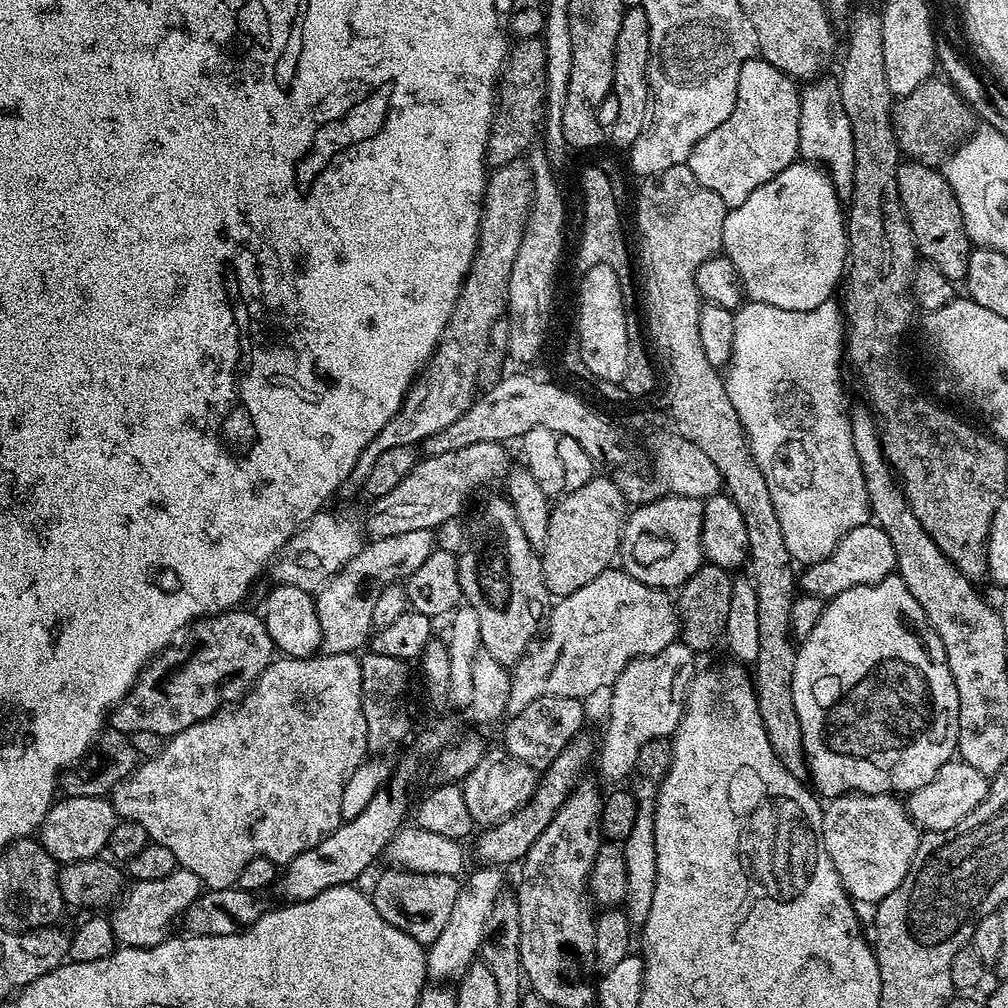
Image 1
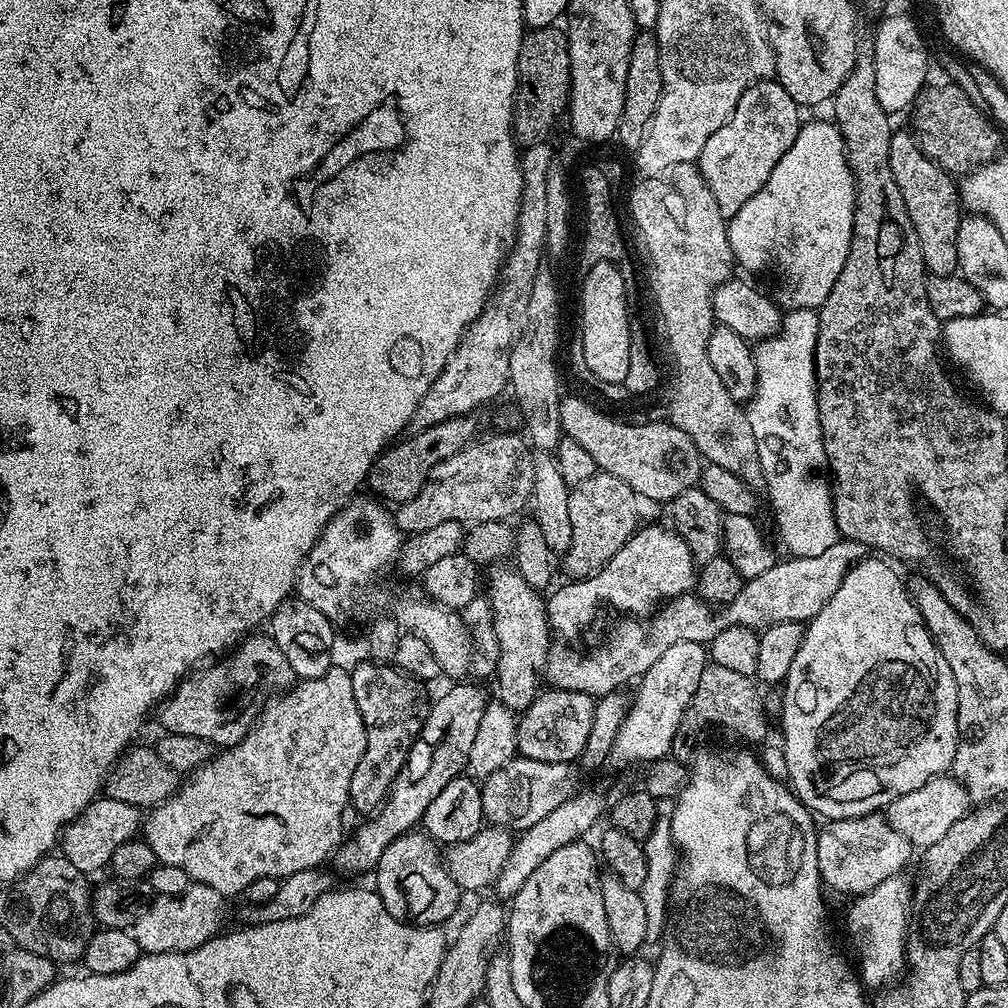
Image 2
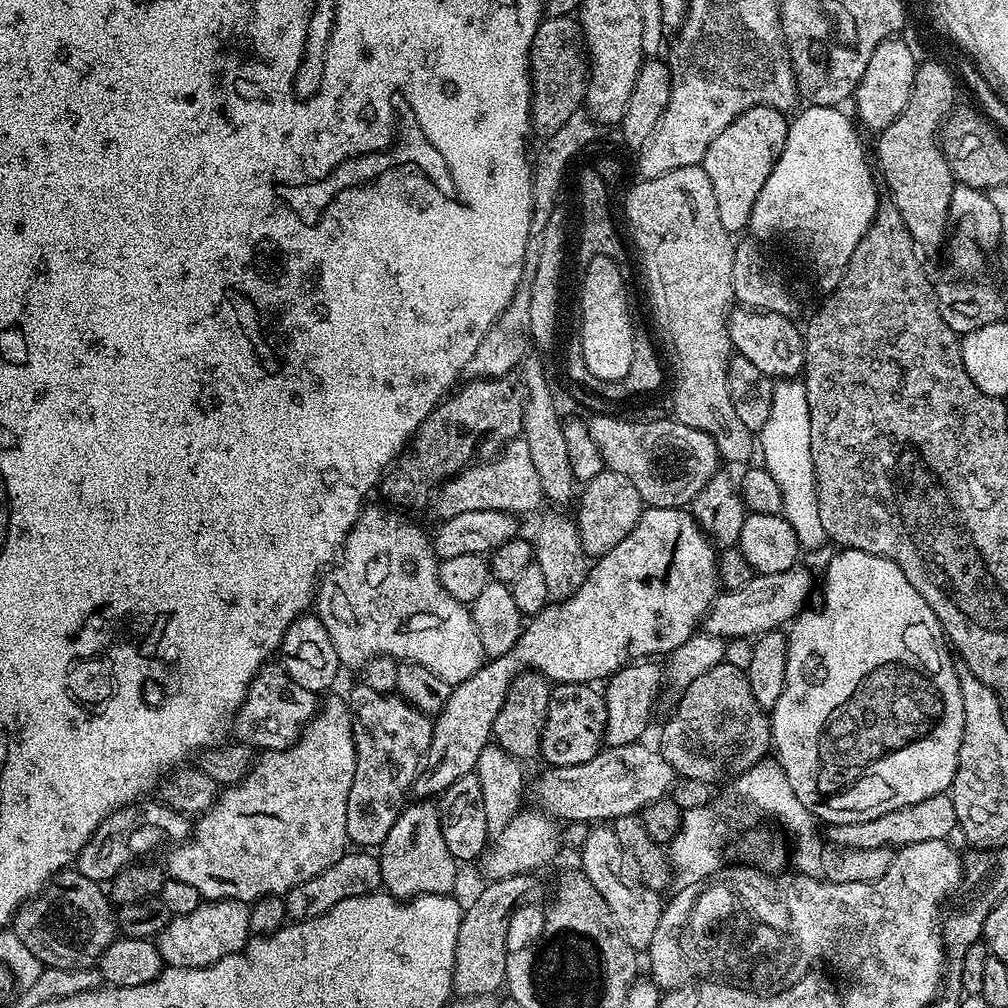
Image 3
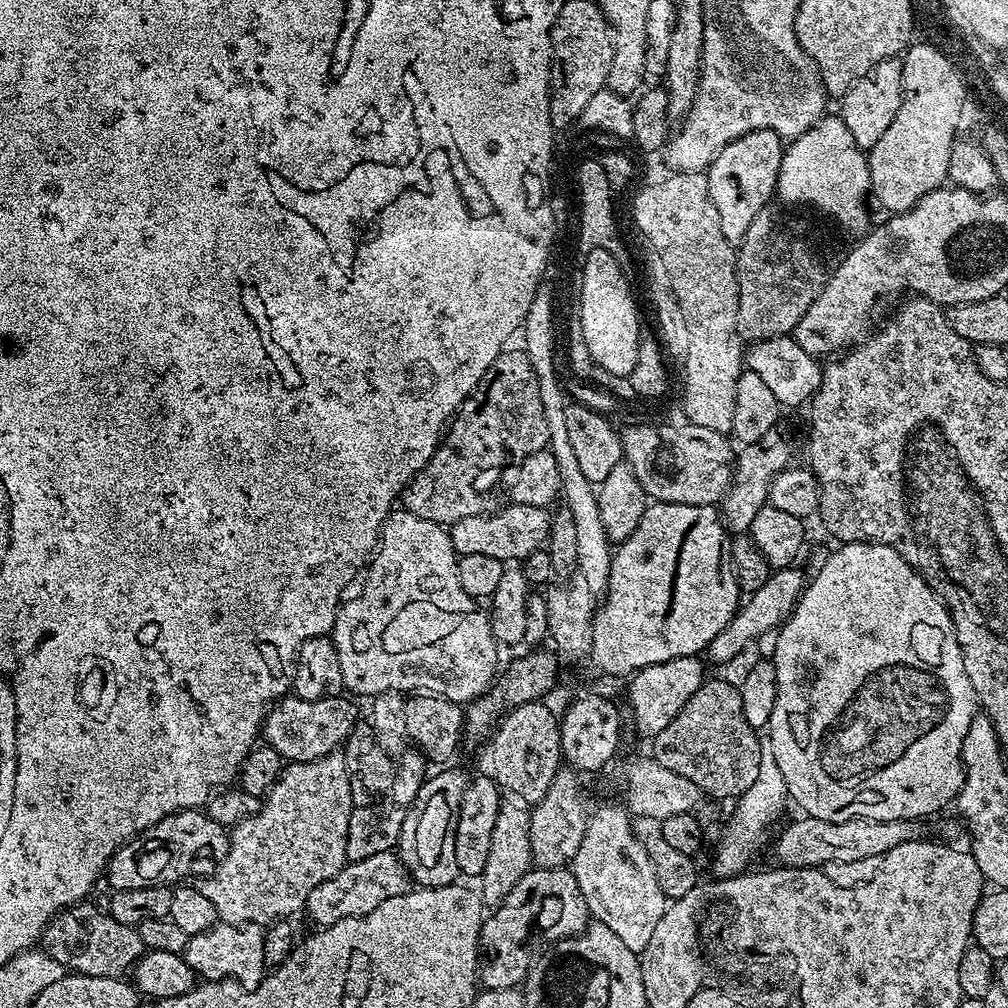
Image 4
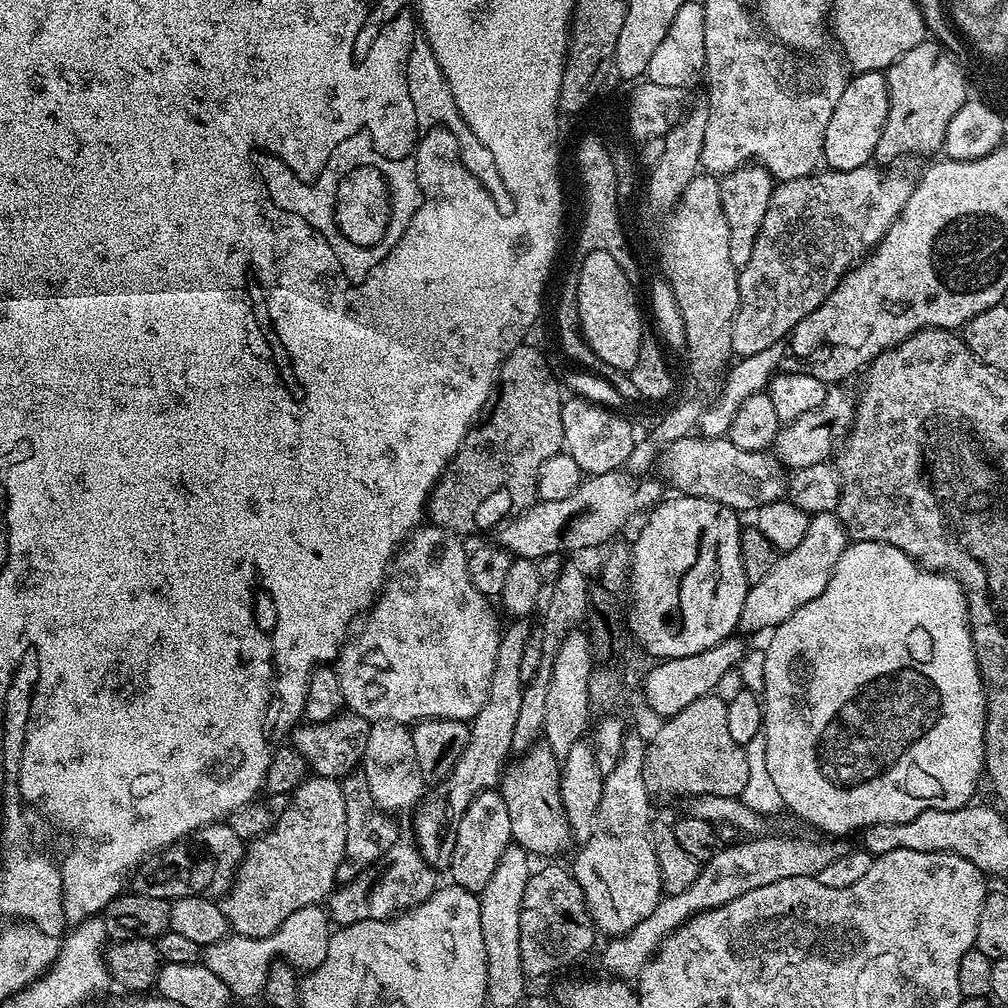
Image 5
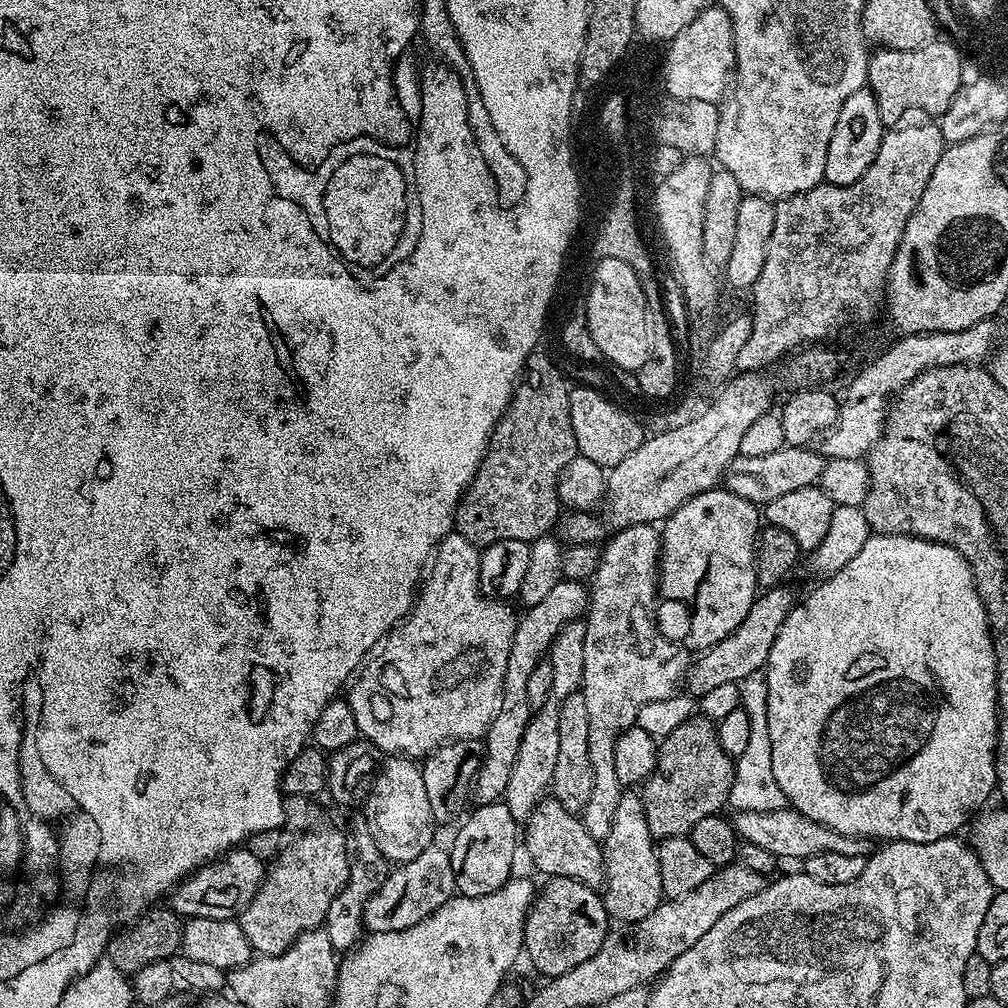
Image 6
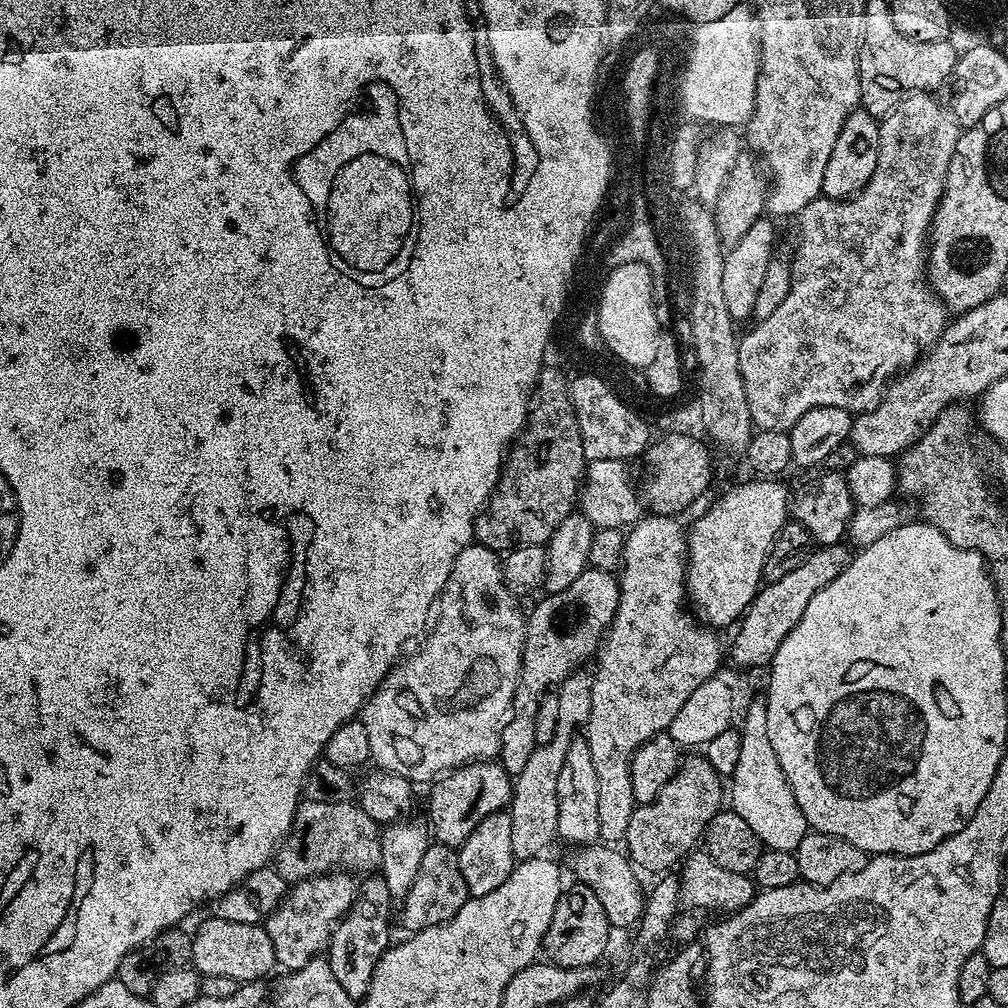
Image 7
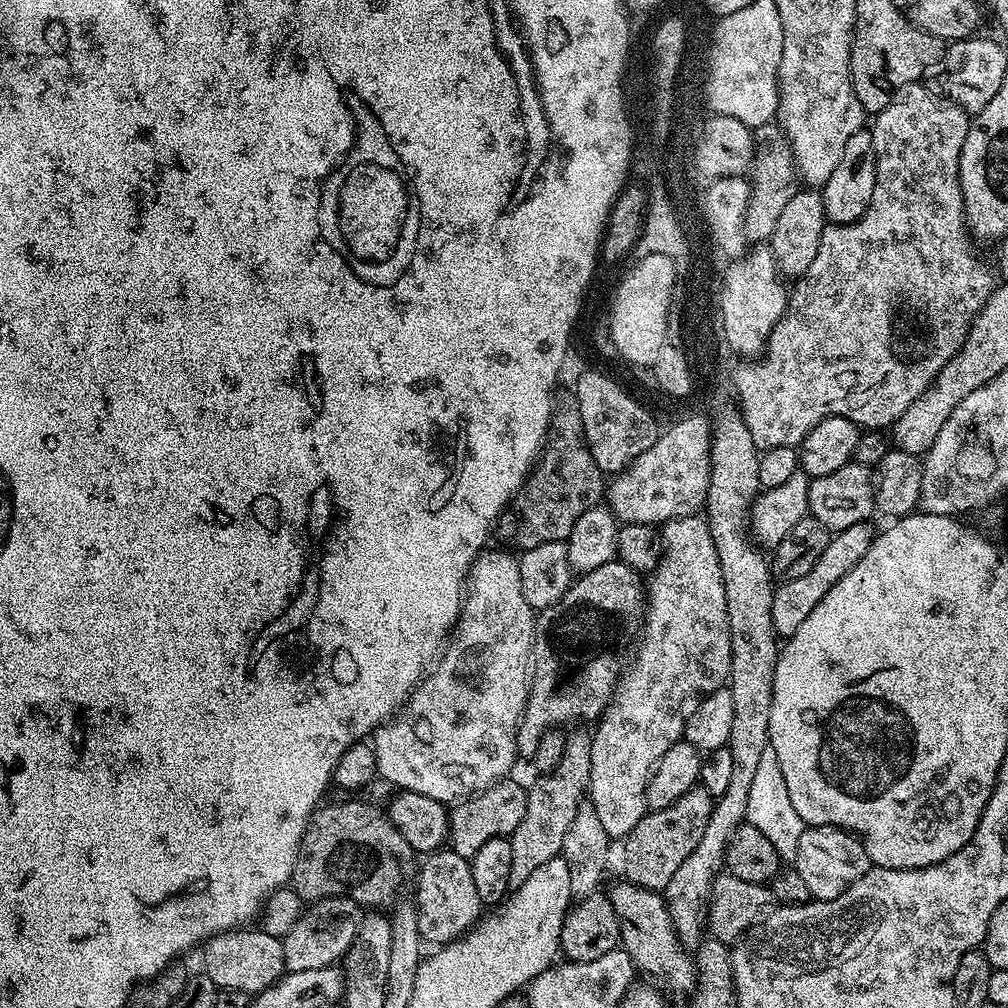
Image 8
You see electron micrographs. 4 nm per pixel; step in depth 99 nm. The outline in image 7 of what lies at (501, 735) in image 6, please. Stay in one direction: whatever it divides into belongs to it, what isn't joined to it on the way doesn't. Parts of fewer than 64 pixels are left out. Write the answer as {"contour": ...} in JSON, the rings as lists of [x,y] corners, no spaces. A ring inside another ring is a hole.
{"contour":[[[589,566],[566,586],[566,590],[543,598],[545,600],[538,601],[526,616],[520,681],[514,694],[512,717],[506,722],[506,730],[502,730],[498,760],[513,778],[522,774],[530,754],[538,747],[534,738],[534,718],[538,718],[540,699],[551,689],[548,688],[551,684],[559,686],[569,672],[583,665],[580,664],[583,660],[591,661],[600,651],[600,641],[618,610],[620,585],[613,573]]]}

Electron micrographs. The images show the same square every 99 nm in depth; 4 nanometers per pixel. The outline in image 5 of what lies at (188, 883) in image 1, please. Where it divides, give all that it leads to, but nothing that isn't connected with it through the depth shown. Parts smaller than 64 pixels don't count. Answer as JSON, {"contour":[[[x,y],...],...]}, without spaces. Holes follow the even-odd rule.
{"contour":[[[320,904],[302,906],[302,910],[294,910],[294,914],[290,914],[290,918],[282,922],[282,926],[273,936],[259,940],[229,934],[223,940],[207,945],[202,952],[202,963],[214,970],[214,974],[218,974],[222,982],[226,982],[233,997],[240,999],[241,996],[248,1000],[251,996],[259,997],[263,993],[268,971],[276,960],[287,960],[297,970],[311,970],[322,966],[333,931],[330,917]]]}

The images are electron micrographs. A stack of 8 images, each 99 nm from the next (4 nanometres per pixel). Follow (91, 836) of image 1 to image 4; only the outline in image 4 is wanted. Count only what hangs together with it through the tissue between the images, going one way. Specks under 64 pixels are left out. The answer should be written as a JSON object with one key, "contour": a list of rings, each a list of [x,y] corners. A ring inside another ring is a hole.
{"contour":[[[185,808],[182,812],[171,812],[144,832],[125,840],[108,859],[106,880],[109,889],[134,890],[157,886],[176,886],[187,876],[203,878],[211,876],[217,864],[228,852],[228,837],[225,825],[214,822],[207,811]]]}

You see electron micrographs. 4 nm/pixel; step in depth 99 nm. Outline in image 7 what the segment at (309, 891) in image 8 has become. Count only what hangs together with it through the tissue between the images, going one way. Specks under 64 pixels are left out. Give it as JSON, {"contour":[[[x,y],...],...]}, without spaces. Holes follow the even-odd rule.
{"contour":[[[301,799],[296,807],[292,829],[274,853],[274,867],[289,886],[333,870],[343,870],[348,874],[375,873],[382,858],[381,831],[381,825],[351,799],[342,802]]]}

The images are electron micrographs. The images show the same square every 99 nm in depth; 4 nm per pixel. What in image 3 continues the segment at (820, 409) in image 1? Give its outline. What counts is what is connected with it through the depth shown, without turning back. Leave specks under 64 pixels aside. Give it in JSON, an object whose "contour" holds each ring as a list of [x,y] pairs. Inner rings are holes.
{"contour":[[[789,378],[779,381],[772,389],[772,405],[765,425],[758,431],[758,452],[764,455],[762,466],[778,482],[782,494],[780,512],[794,528],[801,549],[816,548],[825,543],[822,518],[818,518],[816,501],[816,475],[810,454],[810,406],[806,402],[804,381]]]}

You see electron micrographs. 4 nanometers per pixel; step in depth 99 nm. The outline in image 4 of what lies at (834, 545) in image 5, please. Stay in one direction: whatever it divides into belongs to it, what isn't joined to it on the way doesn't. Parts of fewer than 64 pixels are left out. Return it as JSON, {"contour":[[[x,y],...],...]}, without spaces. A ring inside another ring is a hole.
{"contour":[[[796,566],[775,569],[769,575],[766,586],[751,593],[746,602],[741,603],[734,619],[708,644],[706,656],[709,661],[713,660],[713,665],[719,666],[722,662],[726,662],[726,658],[734,658],[734,654],[752,646],[759,636],[779,629],[780,625],[791,616],[797,600],[800,599],[800,593],[806,587],[806,576],[803,576],[798,569]]]}

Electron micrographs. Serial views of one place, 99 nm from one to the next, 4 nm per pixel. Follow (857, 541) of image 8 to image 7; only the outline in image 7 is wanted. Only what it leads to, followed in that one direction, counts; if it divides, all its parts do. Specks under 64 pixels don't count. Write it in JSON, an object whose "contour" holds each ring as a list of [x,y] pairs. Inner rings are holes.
{"contour":[[[847,543],[826,544],[817,547],[808,560],[798,566],[798,570],[790,570],[790,574],[765,583],[735,629],[736,637],[732,640],[733,662],[740,668],[763,669],[771,665],[772,655],[776,653],[778,646],[782,646],[786,634],[790,634],[790,630],[794,630],[794,626],[802,622],[802,614],[810,603],[810,598],[814,598],[814,594],[818,594],[822,586],[830,586],[830,582],[834,582],[834,578],[842,574],[853,555],[853,549]]]}

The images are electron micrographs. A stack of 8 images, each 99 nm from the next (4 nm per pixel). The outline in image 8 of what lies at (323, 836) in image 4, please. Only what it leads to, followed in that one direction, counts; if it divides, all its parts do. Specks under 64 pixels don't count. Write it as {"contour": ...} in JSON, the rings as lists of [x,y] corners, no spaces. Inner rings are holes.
{"contour":[[[331,896],[309,903],[300,921],[282,937],[285,969],[289,972],[318,970],[331,968],[343,961],[348,947],[358,934],[361,919],[361,905],[355,904],[347,896]]]}

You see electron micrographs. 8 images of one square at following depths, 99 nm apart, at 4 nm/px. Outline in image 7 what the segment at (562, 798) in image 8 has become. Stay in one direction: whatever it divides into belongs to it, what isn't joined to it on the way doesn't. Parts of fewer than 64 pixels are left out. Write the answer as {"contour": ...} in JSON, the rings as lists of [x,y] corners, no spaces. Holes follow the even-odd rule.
{"contour":[[[573,670],[558,686],[558,730],[554,738],[541,744],[530,754],[522,774],[514,777],[512,802],[506,811],[510,818],[510,842],[514,846],[517,861],[534,860],[545,855],[544,852],[558,836],[558,774],[562,762],[566,762],[566,750],[570,750],[572,737],[583,729],[590,718],[590,694],[592,682],[589,673]]]}

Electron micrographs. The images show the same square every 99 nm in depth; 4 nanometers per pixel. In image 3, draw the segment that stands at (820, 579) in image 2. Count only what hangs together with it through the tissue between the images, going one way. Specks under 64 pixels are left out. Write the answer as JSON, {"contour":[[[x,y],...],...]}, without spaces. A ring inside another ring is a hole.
{"contour":[[[803,566],[791,568],[782,574],[753,575],[752,580],[742,586],[742,590],[724,590],[713,598],[702,621],[703,631],[712,636],[723,636],[725,641],[775,632],[791,625],[805,611],[807,604],[804,603],[811,592],[812,576]]]}

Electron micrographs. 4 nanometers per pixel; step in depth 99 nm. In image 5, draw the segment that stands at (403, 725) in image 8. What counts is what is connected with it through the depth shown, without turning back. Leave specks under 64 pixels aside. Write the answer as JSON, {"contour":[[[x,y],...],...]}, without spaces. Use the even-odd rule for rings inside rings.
{"contour":[[[421,526],[400,545],[387,573],[384,587],[367,613],[364,625],[360,633],[353,635],[341,648],[338,659],[334,664],[334,671],[342,686],[344,703],[358,716],[364,716],[370,722],[377,720],[393,720],[405,726],[411,726],[417,720],[463,720],[470,722],[486,706],[490,694],[490,678],[494,674],[494,658],[498,658],[498,642],[502,631],[502,624],[496,621],[497,609],[491,608],[489,601],[478,590],[474,590],[474,582],[470,582],[470,570],[468,569],[469,549],[464,548],[465,541],[454,532],[448,532],[445,528],[435,526]]]}

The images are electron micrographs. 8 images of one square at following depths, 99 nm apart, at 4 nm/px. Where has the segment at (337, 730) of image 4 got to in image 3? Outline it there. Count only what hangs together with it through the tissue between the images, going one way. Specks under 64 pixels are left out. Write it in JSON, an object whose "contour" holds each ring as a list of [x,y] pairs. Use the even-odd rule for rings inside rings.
{"contour":[[[265,662],[250,682],[246,698],[236,713],[234,736],[239,743],[248,744],[253,750],[281,752],[299,742],[305,728],[319,712],[321,701],[317,693],[298,686],[283,663],[272,663]]]}

